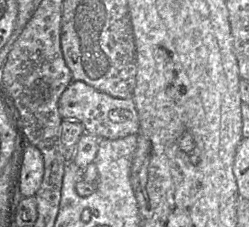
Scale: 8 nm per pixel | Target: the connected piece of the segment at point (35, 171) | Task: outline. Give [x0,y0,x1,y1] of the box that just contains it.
[18,143,44,198]

